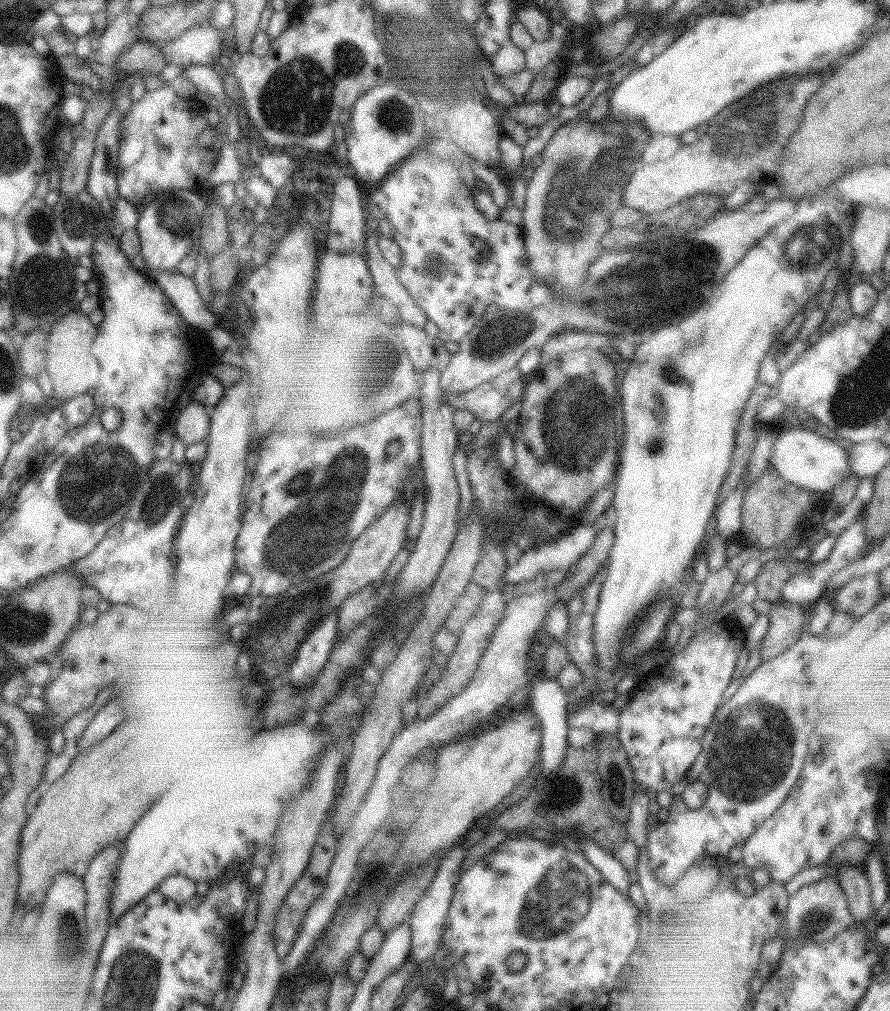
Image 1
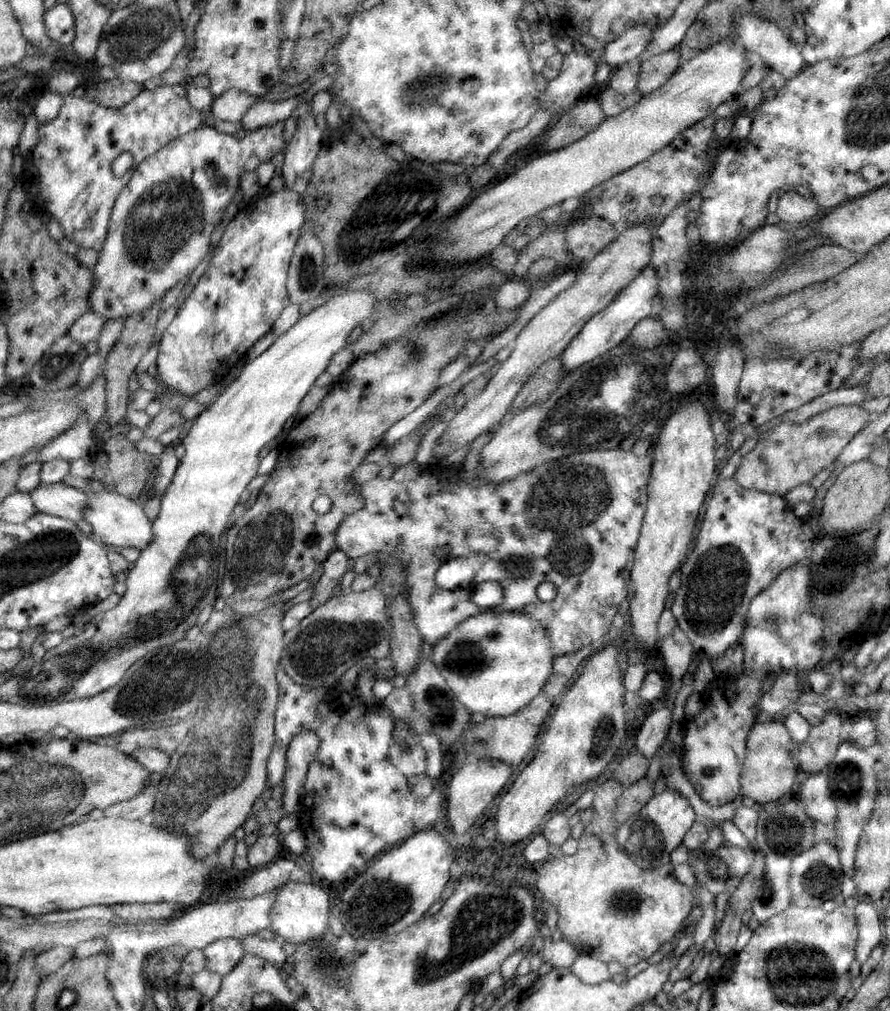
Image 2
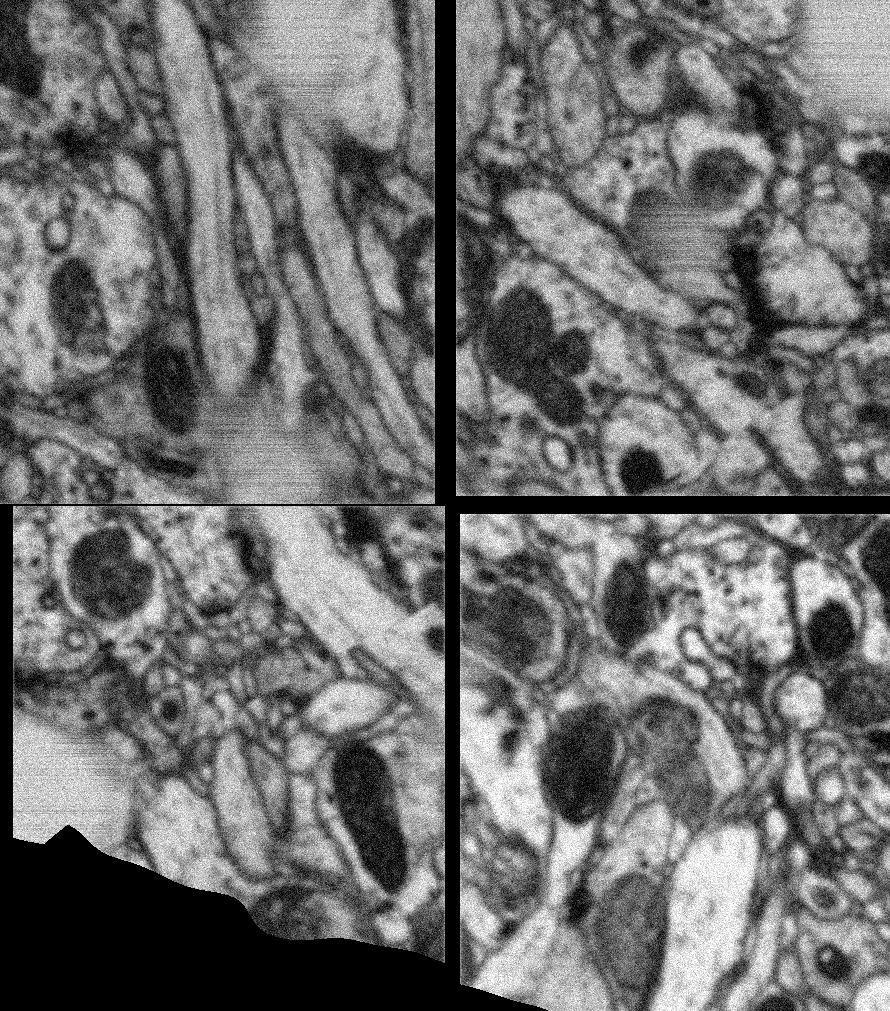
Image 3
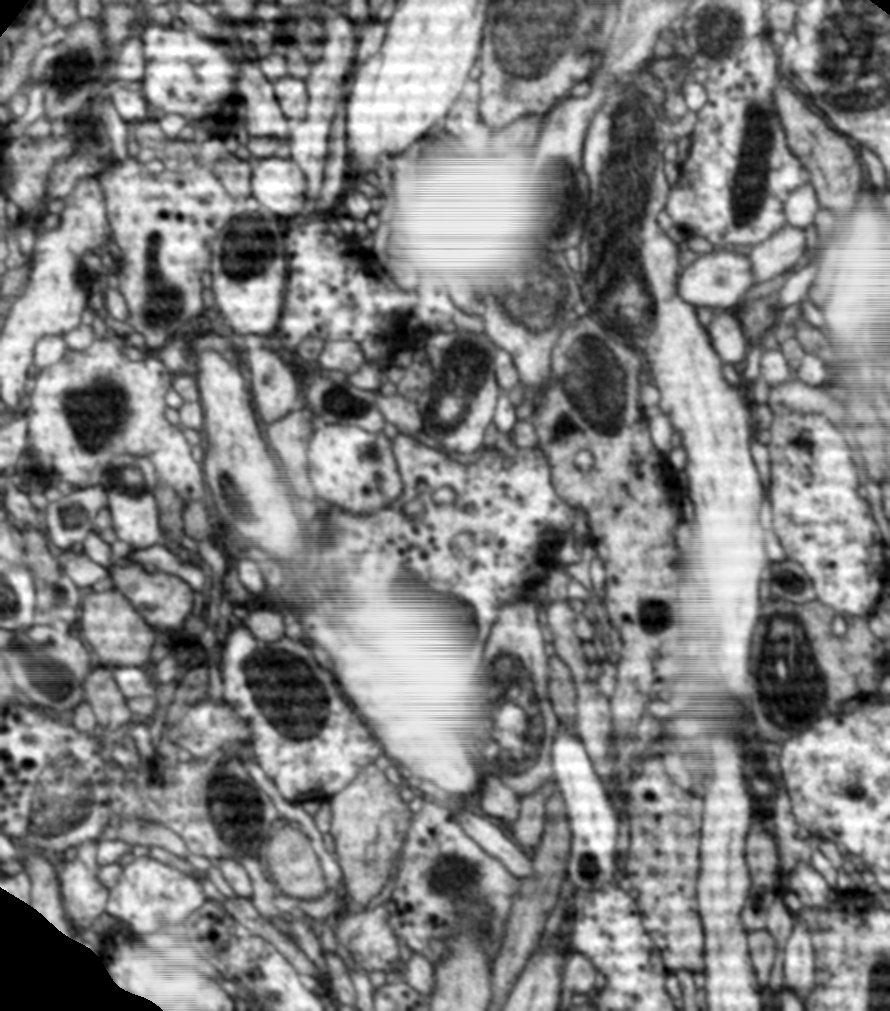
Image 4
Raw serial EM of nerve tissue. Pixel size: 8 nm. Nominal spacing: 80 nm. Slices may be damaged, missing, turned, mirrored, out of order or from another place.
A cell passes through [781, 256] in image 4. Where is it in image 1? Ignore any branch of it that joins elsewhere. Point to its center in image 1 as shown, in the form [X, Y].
[866, 460]

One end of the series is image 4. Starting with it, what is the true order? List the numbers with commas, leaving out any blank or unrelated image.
4, 2, 3, 1

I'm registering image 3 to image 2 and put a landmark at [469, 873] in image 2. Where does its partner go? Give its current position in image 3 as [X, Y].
[846, 550]

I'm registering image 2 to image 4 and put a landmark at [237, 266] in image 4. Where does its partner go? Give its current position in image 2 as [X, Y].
[400, 900]

